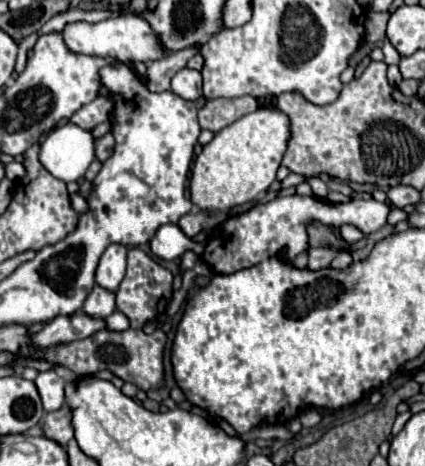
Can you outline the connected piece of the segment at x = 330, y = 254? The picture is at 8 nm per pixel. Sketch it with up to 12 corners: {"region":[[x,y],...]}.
{"region":[[310,249],[308,269],[320,271],[334,259],[330,249]]}

